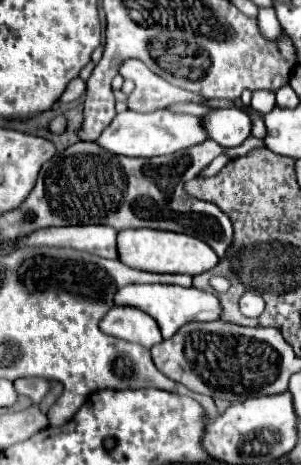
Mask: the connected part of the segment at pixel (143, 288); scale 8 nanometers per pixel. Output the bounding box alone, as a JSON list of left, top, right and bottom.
[115,284,221,338]

